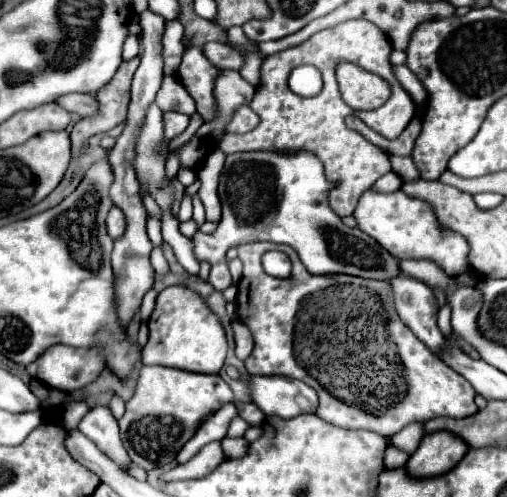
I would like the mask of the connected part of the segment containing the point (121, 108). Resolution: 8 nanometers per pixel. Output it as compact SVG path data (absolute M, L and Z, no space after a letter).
M139 56L133 60L121 62L117 74L103 86L103 90L97 90L97 112L91 116L83 116L71 130L71 142L73 142L73 154L79 154L83 142L99 132L111 130L127 116L129 106L129 94L131 94L131 78L139 66Z

